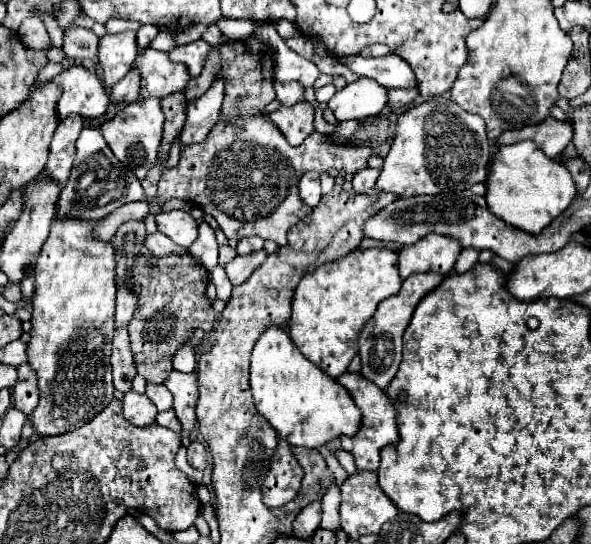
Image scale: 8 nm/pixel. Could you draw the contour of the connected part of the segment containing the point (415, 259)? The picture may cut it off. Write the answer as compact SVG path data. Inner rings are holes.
M429 233L415 245L399 249L401 279L413 273L421 273L421 271L433 271L439 275L447 275L453 271L461 249L463 247L459 247L459 241L455 241L455 237L443 237L443 235Z

